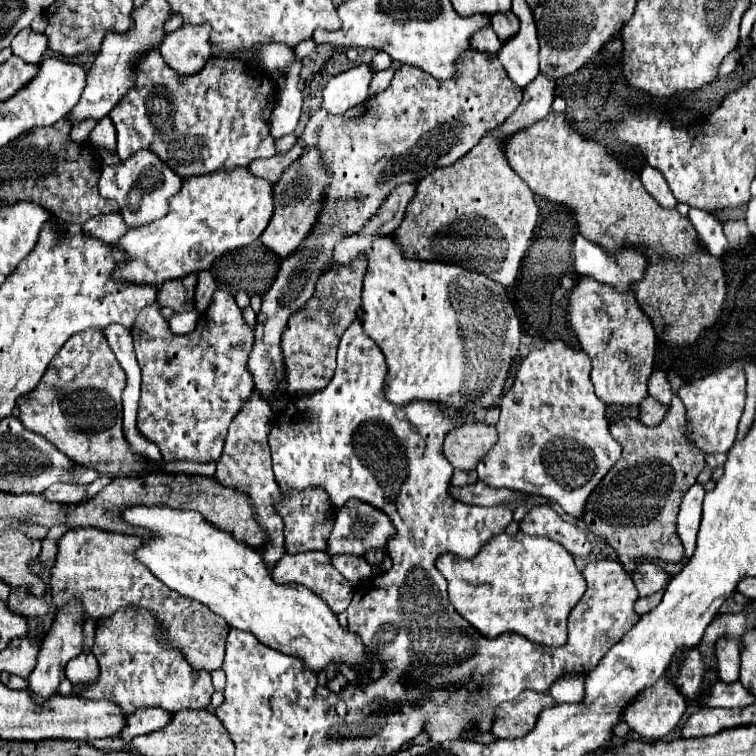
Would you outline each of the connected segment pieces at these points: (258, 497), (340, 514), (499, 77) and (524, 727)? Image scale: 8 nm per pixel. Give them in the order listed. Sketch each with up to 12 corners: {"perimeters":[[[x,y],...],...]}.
{"perimeters":[[[253,389],[225,439],[215,479],[247,493],[271,543],[285,553],[281,491],[267,435],[275,413]],[[349,499],[329,551],[365,557],[397,533],[377,507]],[[495,55],[391,85],[301,139],[333,181],[257,315],[249,371],[273,401],[281,333],[333,245],[397,185],[453,165],[519,107]],[[525,691],[523,701],[495,709],[491,735],[515,739],[527,735],[549,693]]]}

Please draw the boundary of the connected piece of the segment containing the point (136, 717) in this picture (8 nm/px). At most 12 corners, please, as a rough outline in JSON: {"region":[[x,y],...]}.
{"region":[[137,709],[121,733],[123,741],[167,727],[173,713]]}

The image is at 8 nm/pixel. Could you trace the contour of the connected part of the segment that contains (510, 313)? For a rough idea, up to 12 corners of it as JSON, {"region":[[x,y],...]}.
{"region":[[367,255],[361,321],[385,395],[487,409],[521,325],[456,264]]}

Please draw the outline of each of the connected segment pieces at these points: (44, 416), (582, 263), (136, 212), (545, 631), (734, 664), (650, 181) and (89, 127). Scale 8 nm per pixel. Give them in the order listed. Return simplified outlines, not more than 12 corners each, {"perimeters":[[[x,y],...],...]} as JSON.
{"perimeters":[[[73,335],[21,423],[99,477],[157,473],[123,433],[125,373]],[[583,235],[573,257],[581,277],[635,291],[649,265],[645,249],[605,253]],[[149,149],[103,165],[99,193],[127,227],[167,213],[183,179]],[[501,533],[435,565],[483,637],[565,645],[585,579],[565,547]],[[717,639],[719,679],[739,679],[739,639]],[[645,165],[641,183],[659,205],[673,209],[673,197],[665,177]],[[93,119],[75,123],[71,139],[75,143],[85,143],[93,131]]]}

